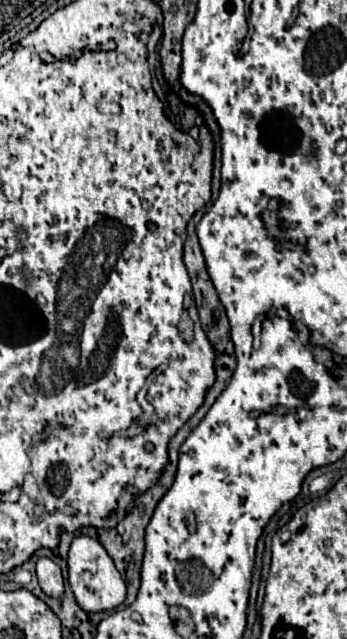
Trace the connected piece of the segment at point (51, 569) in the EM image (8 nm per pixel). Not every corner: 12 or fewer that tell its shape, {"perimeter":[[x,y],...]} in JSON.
{"perimeter":[[39,557],[37,579],[41,589],[59,599],[63,575],[49,557]]}

